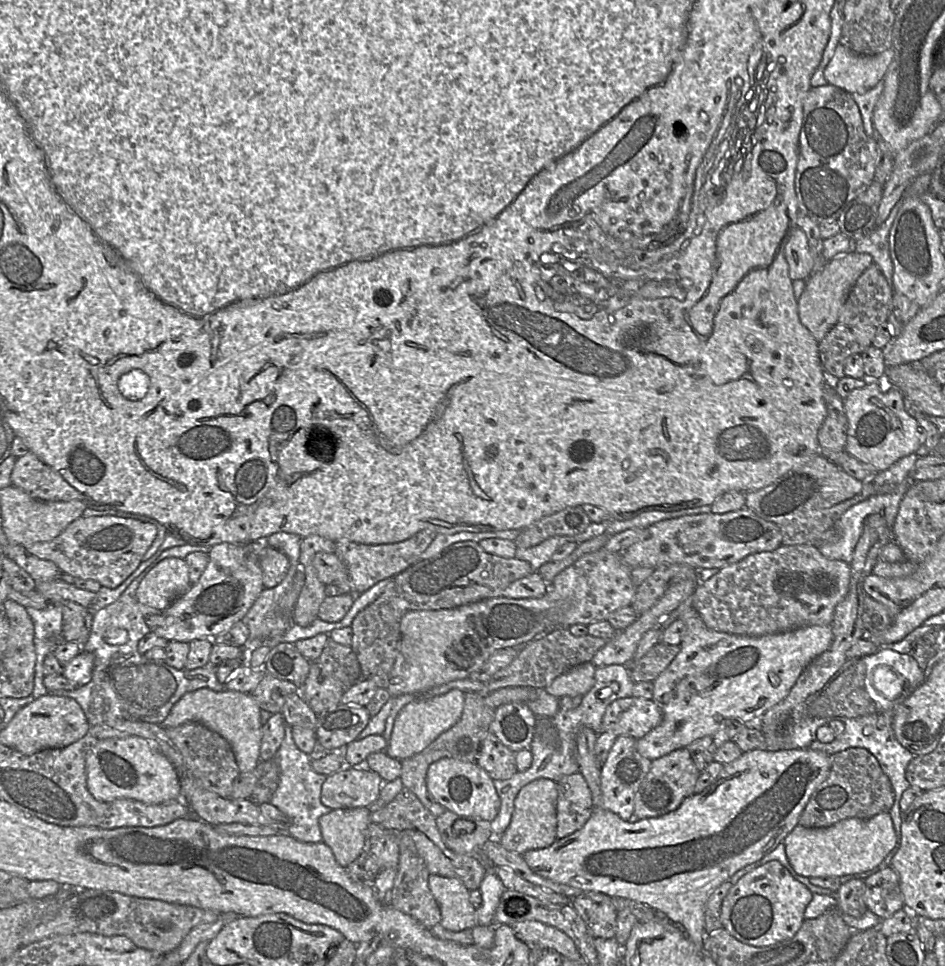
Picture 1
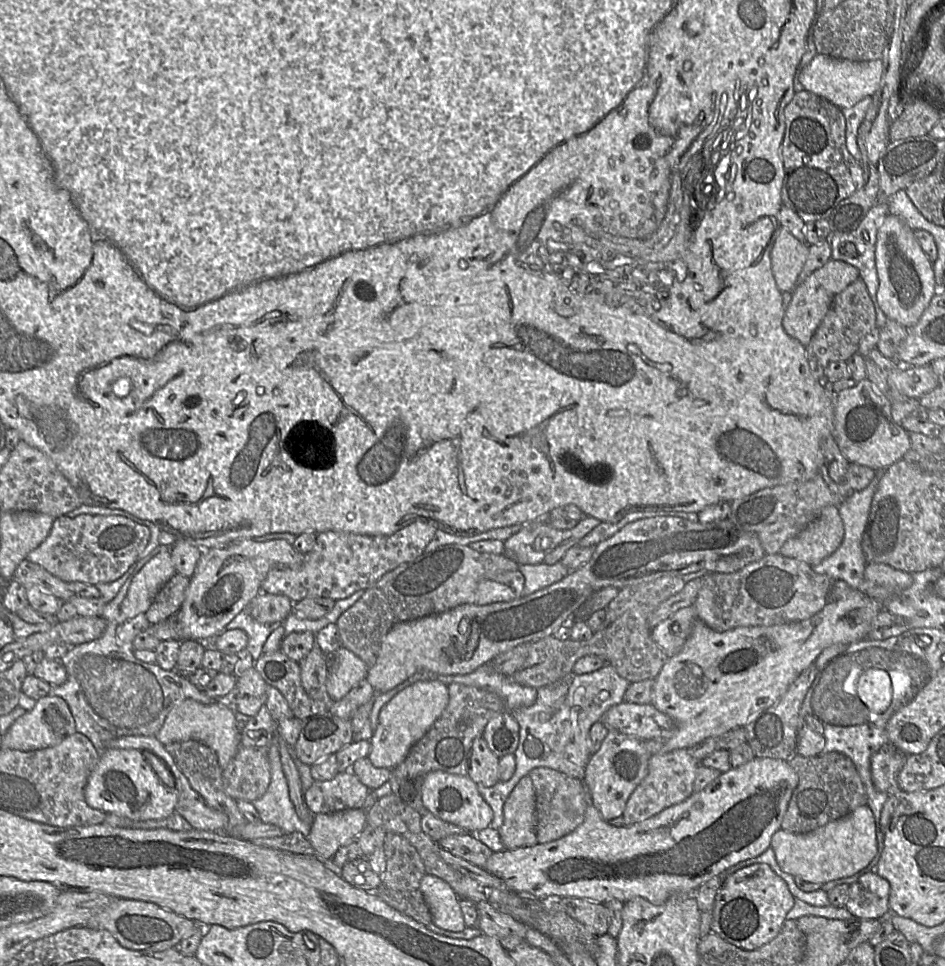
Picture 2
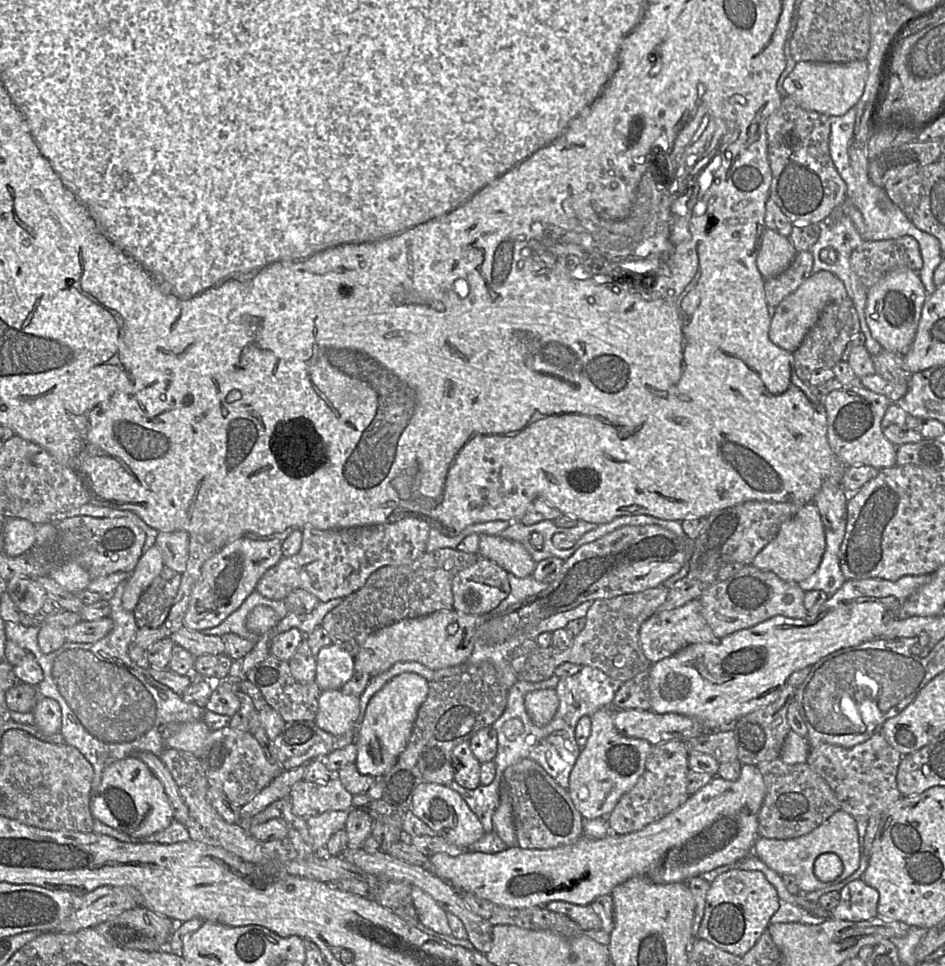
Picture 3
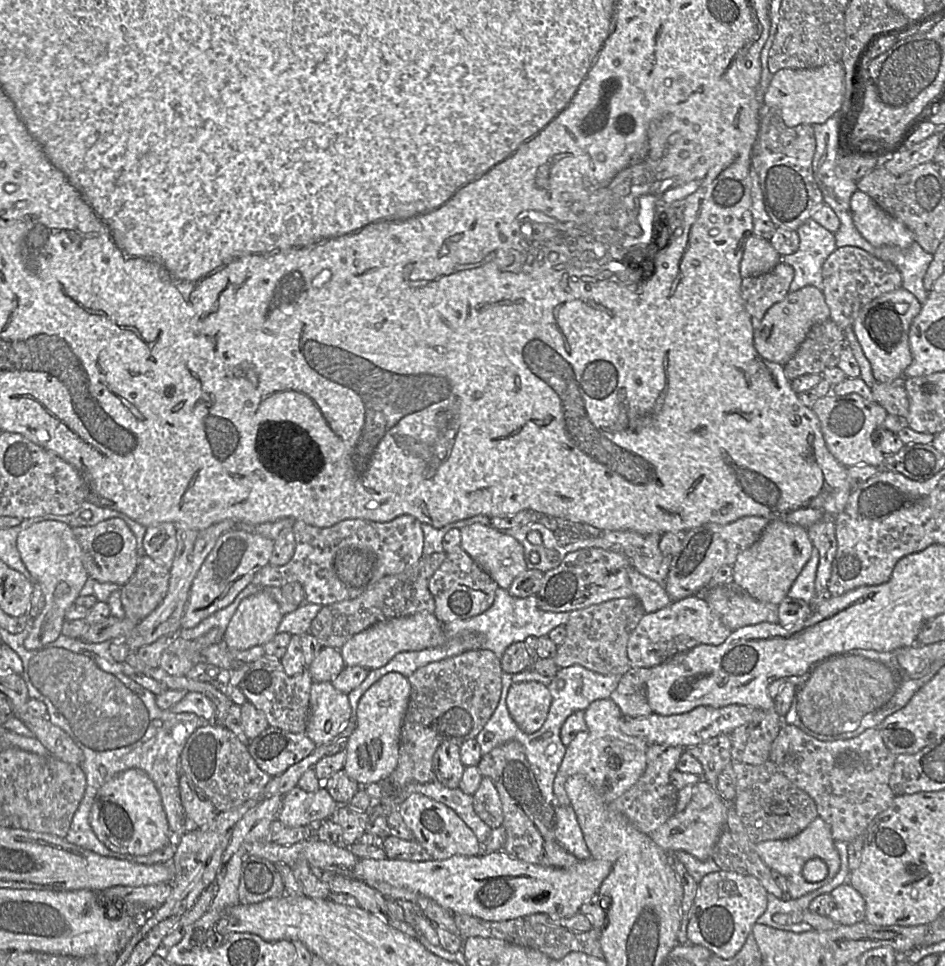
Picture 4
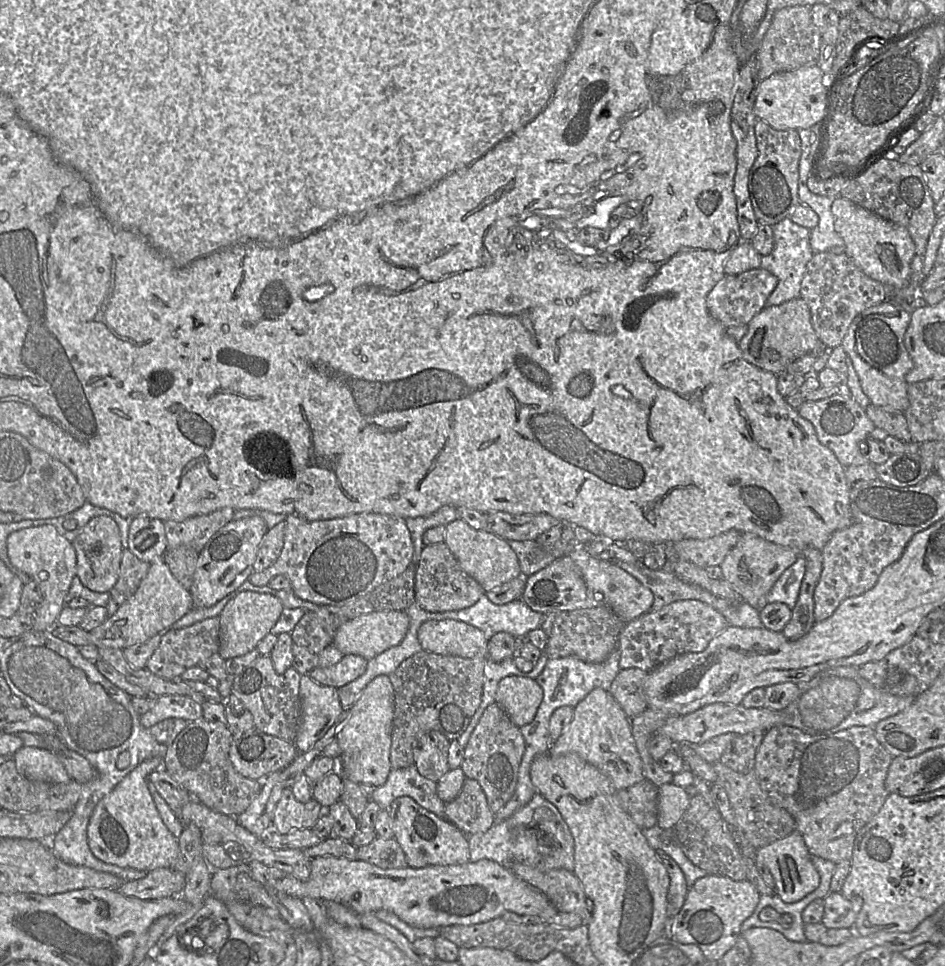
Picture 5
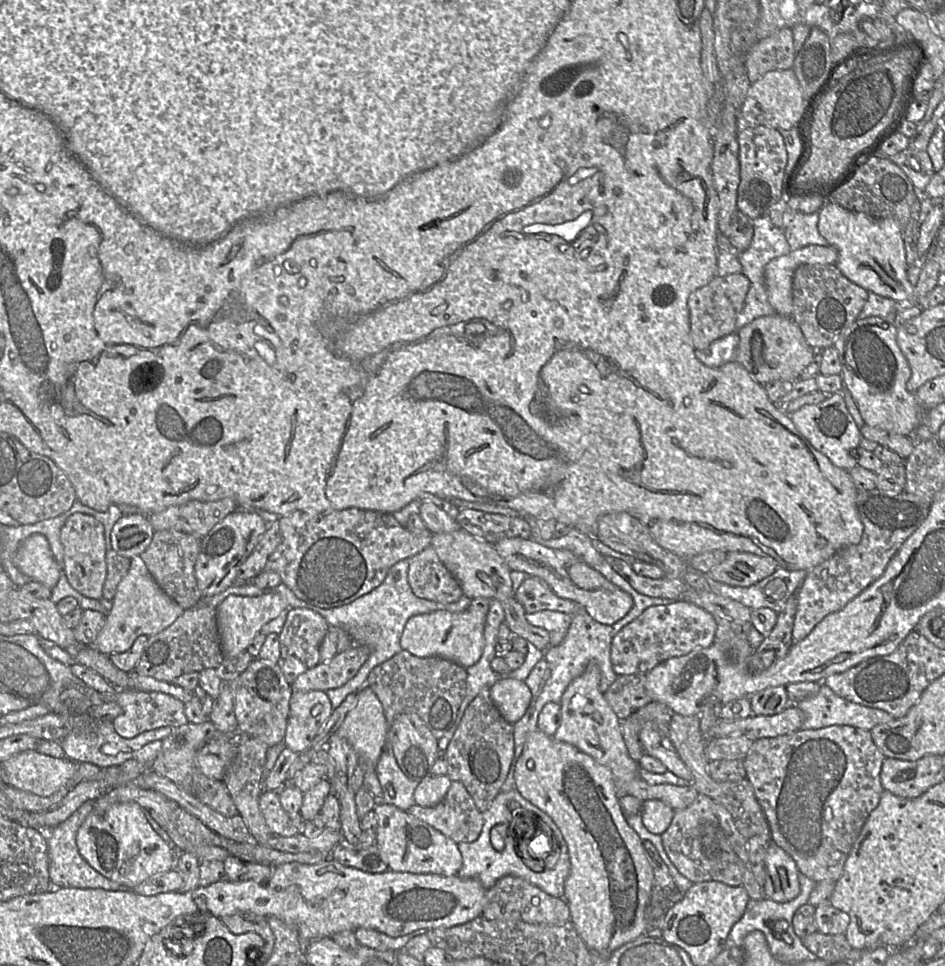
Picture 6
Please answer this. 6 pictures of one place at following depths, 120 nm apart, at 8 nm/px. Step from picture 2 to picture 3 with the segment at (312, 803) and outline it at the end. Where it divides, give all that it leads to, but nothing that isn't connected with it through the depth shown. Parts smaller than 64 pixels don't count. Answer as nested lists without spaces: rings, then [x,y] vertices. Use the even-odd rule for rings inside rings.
[[[337,776],[326,783],[297,782],[291,793],[291,809],[295,816],[308,819],[329,811],[352,809],[353,795],[348,792]]]

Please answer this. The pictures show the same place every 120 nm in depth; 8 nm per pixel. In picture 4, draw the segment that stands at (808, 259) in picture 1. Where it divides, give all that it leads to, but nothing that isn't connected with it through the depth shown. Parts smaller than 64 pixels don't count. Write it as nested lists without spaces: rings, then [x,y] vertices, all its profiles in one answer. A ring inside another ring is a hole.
[[[752,235],[746,242],[740,263],[742,278],[754,277],[769,272],[781,262],[782,256],[770,240]]]

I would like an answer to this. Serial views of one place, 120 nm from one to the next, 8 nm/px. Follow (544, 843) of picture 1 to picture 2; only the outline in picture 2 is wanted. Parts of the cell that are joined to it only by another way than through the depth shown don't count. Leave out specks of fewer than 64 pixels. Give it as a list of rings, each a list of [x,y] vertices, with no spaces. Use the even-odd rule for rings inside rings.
[[[529,776],[523,777],[511,791],[503,813],[503,823],[498,831],[506,850],[537,844],[535,790]]]

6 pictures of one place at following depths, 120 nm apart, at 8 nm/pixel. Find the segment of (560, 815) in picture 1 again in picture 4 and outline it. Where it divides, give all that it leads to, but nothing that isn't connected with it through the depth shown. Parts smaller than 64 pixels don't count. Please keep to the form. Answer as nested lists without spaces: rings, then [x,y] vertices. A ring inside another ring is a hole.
[[[511,740],[482,756],[477,765],[481,775],[492,780],[502,803],[506,842],[503,850],[516,859],[542,866],[567,868],[578,859],[562,848],[556,840],[556,805],[545,799],[534,772],[518,741]]]

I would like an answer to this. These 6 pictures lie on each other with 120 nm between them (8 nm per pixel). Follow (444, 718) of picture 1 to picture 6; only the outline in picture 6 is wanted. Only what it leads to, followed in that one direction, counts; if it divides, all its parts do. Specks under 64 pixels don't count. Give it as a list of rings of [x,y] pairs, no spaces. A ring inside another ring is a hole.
[[[366,686],[357,693],[357,703],[346,715],[336,734],[344,738],[356,751],[365,765],[364,787],[375,798],[376,804],[381,803],[382,788],[376,774],[376,765],[387,743],[388,723],[383,706],[374,691]]]

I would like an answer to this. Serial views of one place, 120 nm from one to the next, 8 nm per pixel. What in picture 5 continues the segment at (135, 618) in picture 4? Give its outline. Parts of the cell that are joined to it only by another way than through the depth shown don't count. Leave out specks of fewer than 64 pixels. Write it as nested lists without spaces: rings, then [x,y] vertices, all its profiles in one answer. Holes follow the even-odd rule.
[[[124,548],[118,580],[109,591],[111,598],[119,606],[136,592],[149,567],[149,562],[139,559],[129,549]]]

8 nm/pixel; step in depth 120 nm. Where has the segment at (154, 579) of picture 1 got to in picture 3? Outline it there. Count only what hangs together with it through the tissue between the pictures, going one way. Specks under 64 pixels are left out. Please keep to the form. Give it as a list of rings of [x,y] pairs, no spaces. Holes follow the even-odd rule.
[[[157,546],[151,547],[141,555],[123,592],[122,606],[125,610],[133,612],[143,592],[164,567],[163,557]]]

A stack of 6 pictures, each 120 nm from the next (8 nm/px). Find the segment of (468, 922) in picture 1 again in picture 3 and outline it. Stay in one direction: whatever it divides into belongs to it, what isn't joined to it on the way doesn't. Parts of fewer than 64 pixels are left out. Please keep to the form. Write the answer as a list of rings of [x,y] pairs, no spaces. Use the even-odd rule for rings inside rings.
[[[412,886],[412,897],[420,922],[432,930],[449,934],[448,912],[419,887]]]

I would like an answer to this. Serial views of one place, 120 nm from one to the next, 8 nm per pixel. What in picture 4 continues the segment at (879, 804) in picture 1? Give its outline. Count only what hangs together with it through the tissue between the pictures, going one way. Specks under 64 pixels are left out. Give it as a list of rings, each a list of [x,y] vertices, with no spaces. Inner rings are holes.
[[[732,761],[730,766],[736,790],[733,808],[753,844],[792,838],[818,817],[814,800],[796,787],[774,762],[749,765]]]

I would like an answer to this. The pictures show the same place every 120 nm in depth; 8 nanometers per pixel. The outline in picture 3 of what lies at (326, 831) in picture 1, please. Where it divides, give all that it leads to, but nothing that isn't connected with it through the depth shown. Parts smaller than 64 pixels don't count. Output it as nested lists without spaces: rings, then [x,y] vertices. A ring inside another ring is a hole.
[[[329,811],[307,819],[309,834],[318,853],[325,850],[329,838],[338,830],[344,830],[348,811]]]

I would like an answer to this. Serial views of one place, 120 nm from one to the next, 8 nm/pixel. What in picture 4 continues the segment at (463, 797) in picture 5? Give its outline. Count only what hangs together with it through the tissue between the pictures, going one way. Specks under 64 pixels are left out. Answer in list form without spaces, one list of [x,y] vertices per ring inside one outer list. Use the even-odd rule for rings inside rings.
[[[482,778],[478,789],[473,794],[473,808],[491,829],[503,825],[502,803],[491,779]]]

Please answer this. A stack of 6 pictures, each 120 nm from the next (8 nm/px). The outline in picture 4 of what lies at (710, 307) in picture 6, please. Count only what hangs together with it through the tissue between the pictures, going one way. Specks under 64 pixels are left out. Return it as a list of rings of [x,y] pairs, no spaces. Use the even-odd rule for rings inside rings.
[[[780,262],[767,273],[742,279],[741,297],[754,328],[772,305],[787,296],[793,277],[794,269]]]

